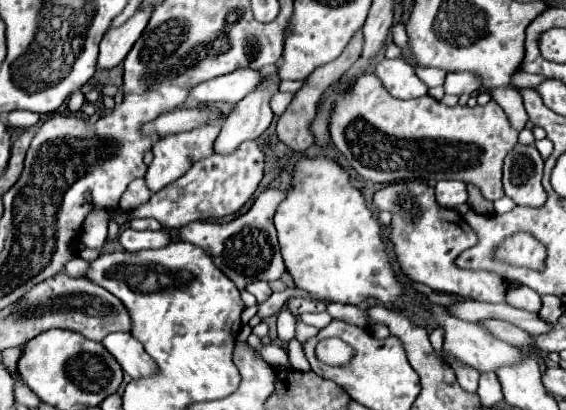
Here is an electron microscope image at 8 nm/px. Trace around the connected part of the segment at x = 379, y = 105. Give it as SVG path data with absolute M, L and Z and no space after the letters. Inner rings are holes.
M363 73L357 79L353 91L335 103L329 131L333 145L345 157L347 165L351 165L357 171L357 175L361 175L365 181L387 185L401 179L421 179L421 181L459 179L477 185L489 201L497 201L503 197L503 185L501 185L503 159L517 145L517 135L519 135L509 125L503 109L495 101L477 107L467 107L467 105L447 107L429 95L401 101L389 95L383 83L373 73Z

